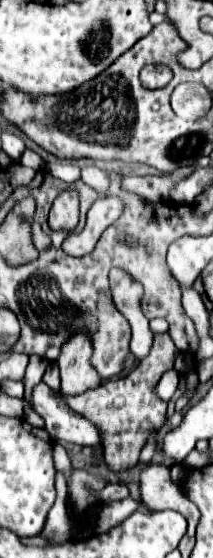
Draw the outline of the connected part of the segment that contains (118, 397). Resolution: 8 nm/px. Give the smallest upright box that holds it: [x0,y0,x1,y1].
[60,334,178,470]

